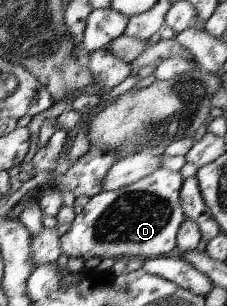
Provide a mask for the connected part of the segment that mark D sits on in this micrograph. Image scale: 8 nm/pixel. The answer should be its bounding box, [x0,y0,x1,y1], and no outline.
[59,167,184,261]

